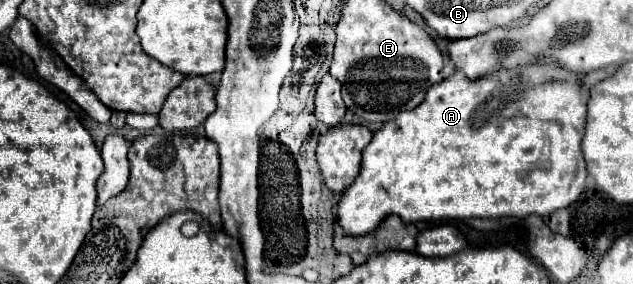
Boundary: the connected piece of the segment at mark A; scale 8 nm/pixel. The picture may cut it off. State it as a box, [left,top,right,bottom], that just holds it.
[336,63,588,237]

